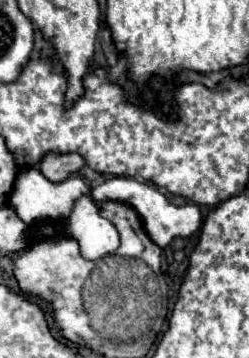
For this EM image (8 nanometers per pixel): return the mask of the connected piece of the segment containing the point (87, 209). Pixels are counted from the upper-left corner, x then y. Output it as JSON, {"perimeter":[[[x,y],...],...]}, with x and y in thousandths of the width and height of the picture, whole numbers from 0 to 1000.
{"perimeter":[[[349,545],[309,556],[285,601],[245,623],[245,656],[309,668],[349,723],[446,712],[478,690],[470,640],[398,601],[390,573]]]}

